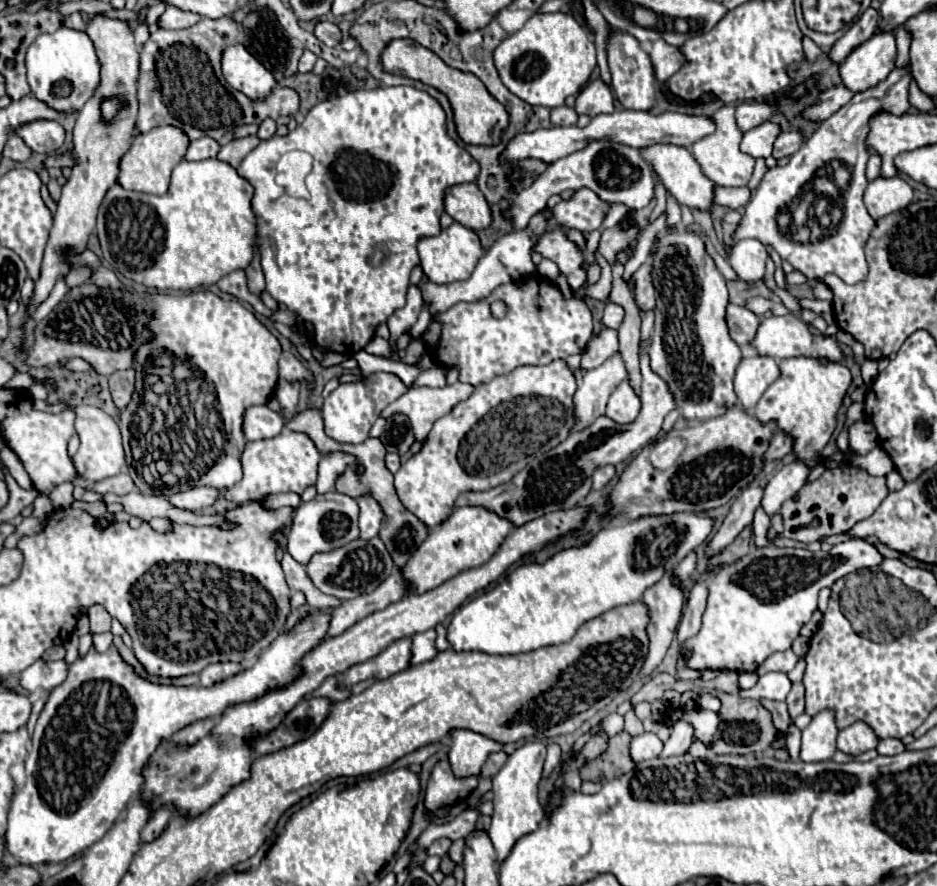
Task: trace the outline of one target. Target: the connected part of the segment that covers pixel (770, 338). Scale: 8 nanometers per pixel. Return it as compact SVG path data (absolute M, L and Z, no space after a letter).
M786 314L786 316L772 316L772 318L762 318L762 324L754 336L752 346L758 350L758 354L762 356L770 356L776 360L784 360L784 358L796 358L796 356L808 356L814 360L820 360L822 364L828 362L844 362L844 352L840 350L838 342L832 336L822 336L822 334L814 334L800 318L796 318L794 314Z

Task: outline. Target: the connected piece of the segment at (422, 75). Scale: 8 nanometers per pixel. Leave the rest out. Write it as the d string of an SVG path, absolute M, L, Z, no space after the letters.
M404 38L390 40L380 56L380 62L382 62L384 72L396 74L396 76L406 76L412 80L420 80L422 84L432 86L432 88L440 90L442 94L446 94L450 100L452 112L454 112L456 132L466 144L494 144L494 140L492 140L494 126L496 126L496 144L500 142L500 134L508 126L508 112L496 98L490 96L486 86L474 74L450 68L432 50L420 46L414 40L404 40Z

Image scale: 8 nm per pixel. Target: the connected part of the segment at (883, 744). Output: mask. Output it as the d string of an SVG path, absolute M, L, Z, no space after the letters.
M886 738L886 740L880 740L878 742L878 748L876 750L882 756L894 756L894 754L904 752L904 744L900 740L896 740L896 738Z

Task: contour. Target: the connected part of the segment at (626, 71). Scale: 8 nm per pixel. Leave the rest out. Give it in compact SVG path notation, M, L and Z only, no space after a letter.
M614 30L608 36L606 44L608 66L612 74L612 88L626 110L650 110L654 104L654 70L648 54L640 48L640 42L620 30Z

